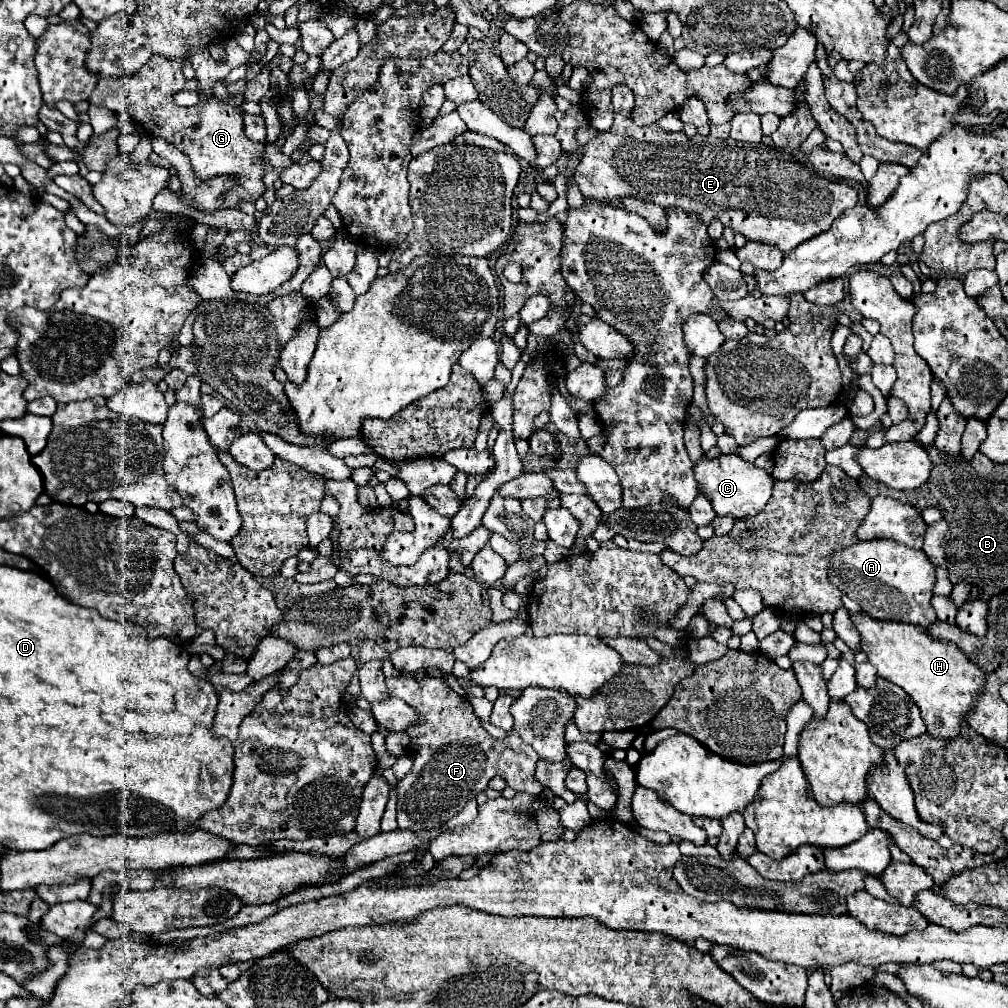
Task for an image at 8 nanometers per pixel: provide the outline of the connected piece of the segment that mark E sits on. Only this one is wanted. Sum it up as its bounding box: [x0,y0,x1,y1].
[574,85,858,253]

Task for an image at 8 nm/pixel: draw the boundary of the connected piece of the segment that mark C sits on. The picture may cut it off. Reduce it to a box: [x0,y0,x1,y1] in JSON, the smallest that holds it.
[694,453,772,519]

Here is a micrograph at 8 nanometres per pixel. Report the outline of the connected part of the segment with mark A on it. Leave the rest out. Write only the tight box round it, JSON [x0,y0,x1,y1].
[830,541,936,627]

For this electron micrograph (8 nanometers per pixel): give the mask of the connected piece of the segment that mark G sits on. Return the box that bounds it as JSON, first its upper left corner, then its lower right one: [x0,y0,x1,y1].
[88,55,264,209]

